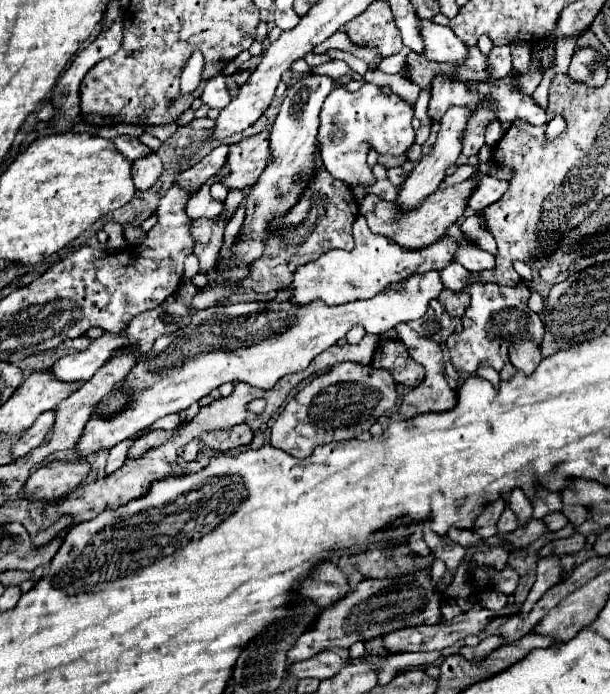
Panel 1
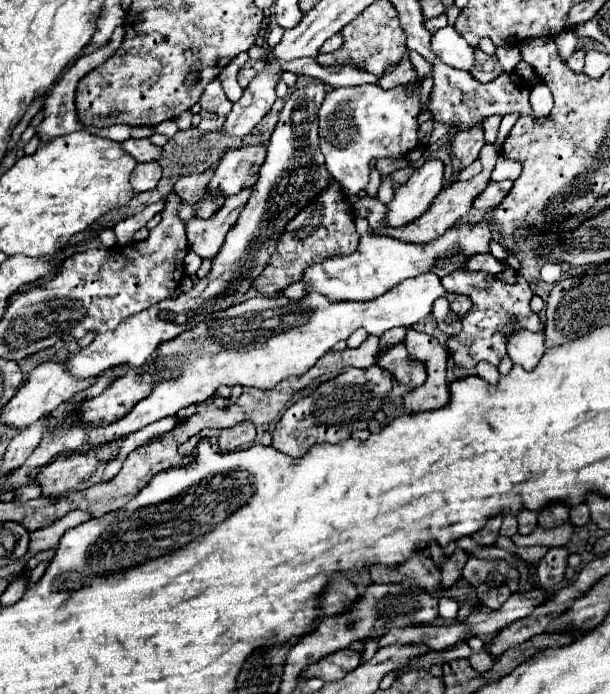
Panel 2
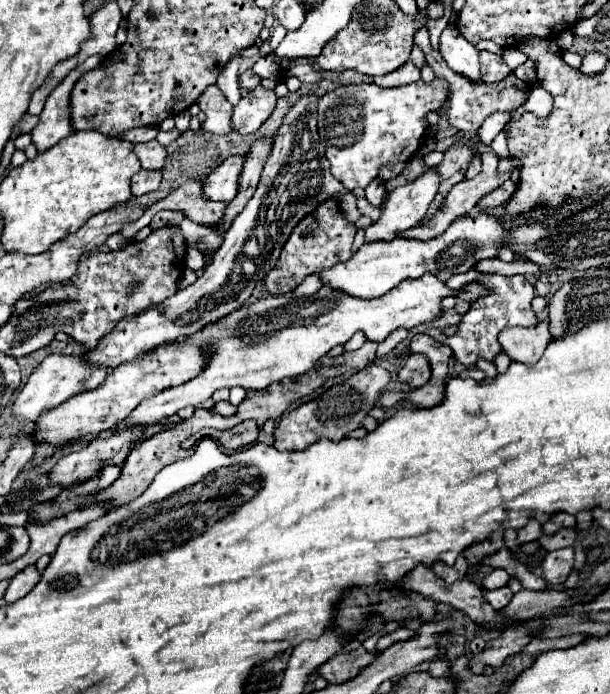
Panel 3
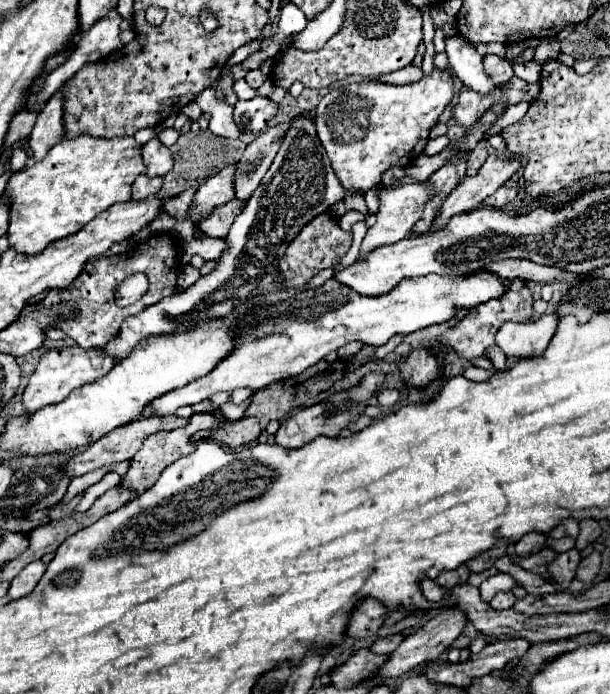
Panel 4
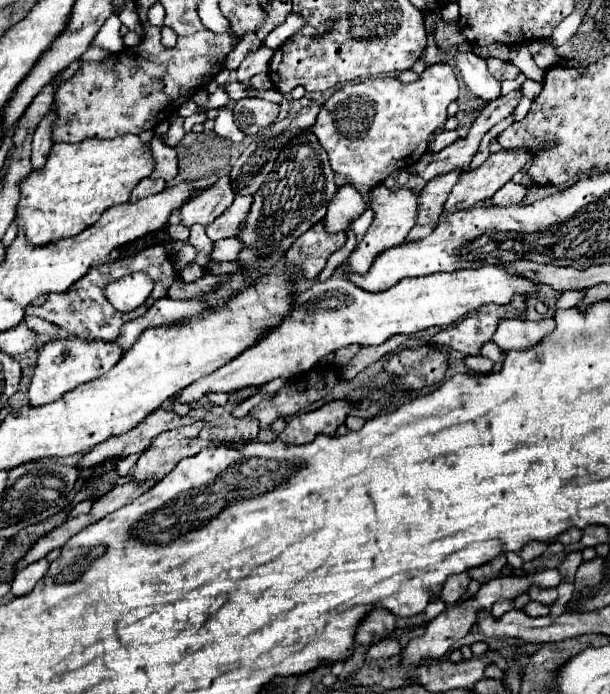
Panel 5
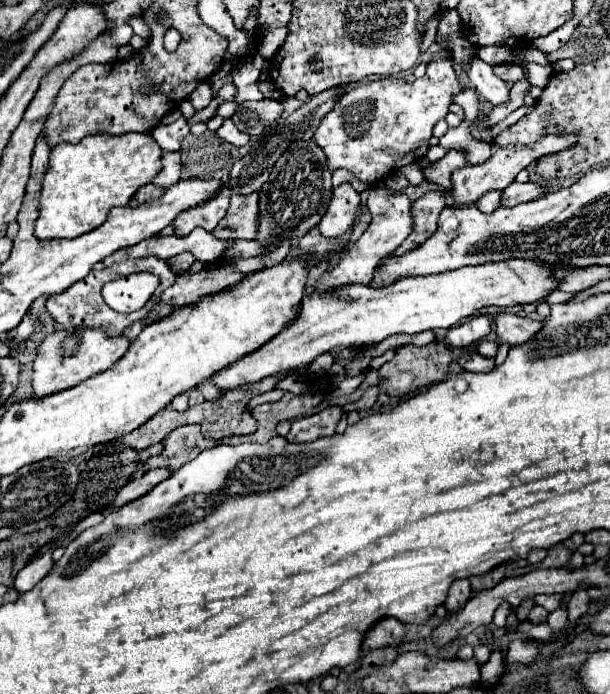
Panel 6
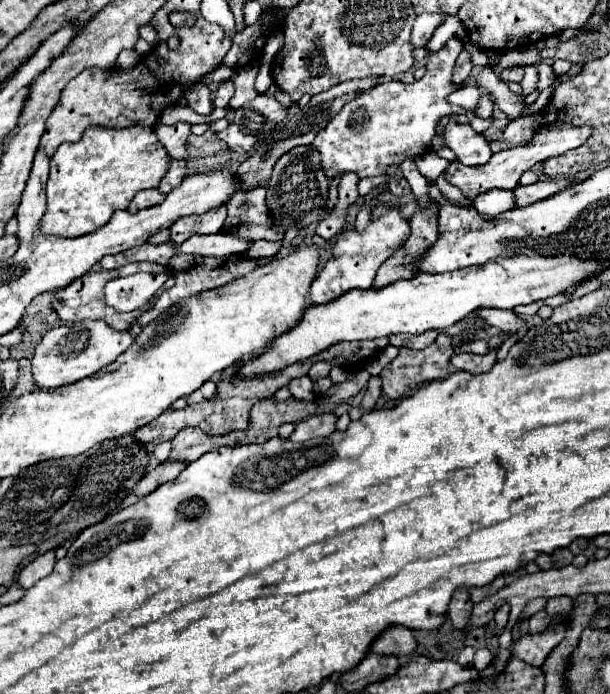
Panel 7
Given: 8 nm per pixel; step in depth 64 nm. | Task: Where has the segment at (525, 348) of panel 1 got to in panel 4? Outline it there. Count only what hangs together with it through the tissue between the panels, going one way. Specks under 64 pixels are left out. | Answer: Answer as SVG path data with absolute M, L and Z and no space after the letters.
M544 314L536 322L528 324L504 324L496 334L496 344L506 356L514 358L538 358L546 350L556 332L556 316Z

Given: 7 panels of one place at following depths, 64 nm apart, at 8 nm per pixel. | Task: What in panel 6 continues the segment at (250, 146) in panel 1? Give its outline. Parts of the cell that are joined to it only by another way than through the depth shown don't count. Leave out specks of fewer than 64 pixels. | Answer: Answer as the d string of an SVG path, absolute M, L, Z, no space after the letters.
M222 186L212 200L206 200L204 204L198 204L194 208L188 208L184 212L180 212L174 220L174 228L178 232L178 236L188 236L188 232L192 232L192 228L202 226L204 230L214 228L220 218L226 216L228 204L230 204L230 188Z

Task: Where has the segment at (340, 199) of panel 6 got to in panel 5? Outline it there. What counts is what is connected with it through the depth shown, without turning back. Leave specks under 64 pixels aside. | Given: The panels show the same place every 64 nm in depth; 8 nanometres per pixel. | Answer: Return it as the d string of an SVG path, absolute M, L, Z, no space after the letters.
M340 186L340 192L336 194L336 200L332 200L332 204L328 206L324 224L330 232L342 232L346 228L348 222L356 220L362 212L366 210L366 202L362 198L360 192L356 192L356 188L352 186Z

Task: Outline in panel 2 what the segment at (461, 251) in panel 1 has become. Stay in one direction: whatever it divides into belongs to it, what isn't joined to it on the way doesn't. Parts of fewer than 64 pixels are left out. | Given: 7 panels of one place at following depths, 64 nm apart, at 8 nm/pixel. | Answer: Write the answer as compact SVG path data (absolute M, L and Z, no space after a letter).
M476 254L476 256L470 256L464 264L466 270L474 270L474 272L490 272L490 274L498 274L504 270L504 266L492 256L492 254Z

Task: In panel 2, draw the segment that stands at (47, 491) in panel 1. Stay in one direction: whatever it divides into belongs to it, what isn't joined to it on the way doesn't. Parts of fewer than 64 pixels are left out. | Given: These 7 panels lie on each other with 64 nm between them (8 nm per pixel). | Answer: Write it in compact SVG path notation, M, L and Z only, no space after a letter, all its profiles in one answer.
M120 442L106 444L104 448L98 448L100 454L74 454L74 456L58 456L44 468L40 468L36 482L42 488L42 496L46 498L58 498L68 490L74 490L76 484L82 484L88 480L94 470L102 462L112 460L118 452Z

